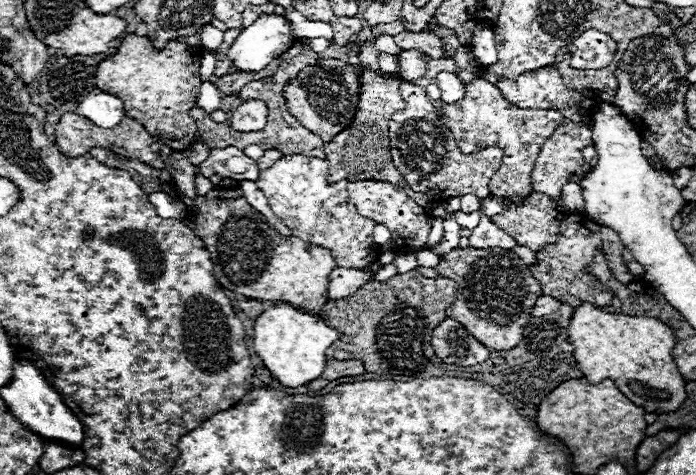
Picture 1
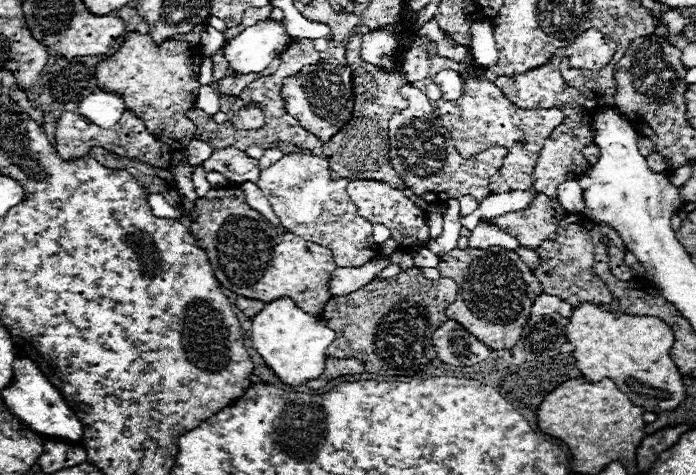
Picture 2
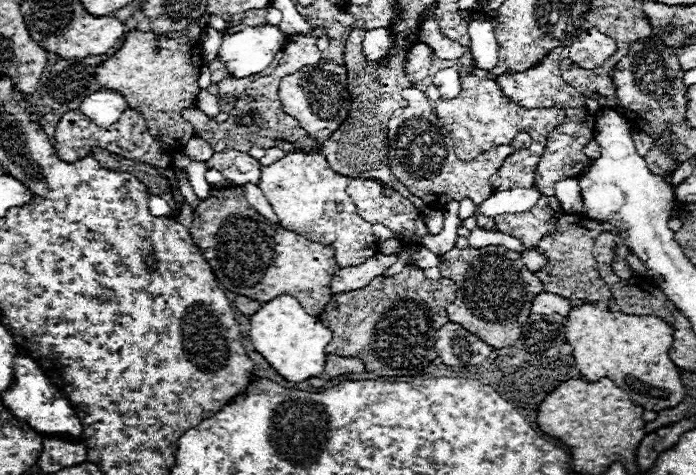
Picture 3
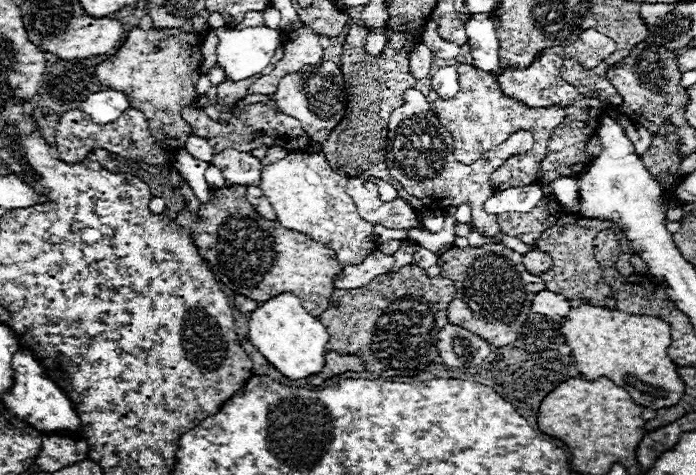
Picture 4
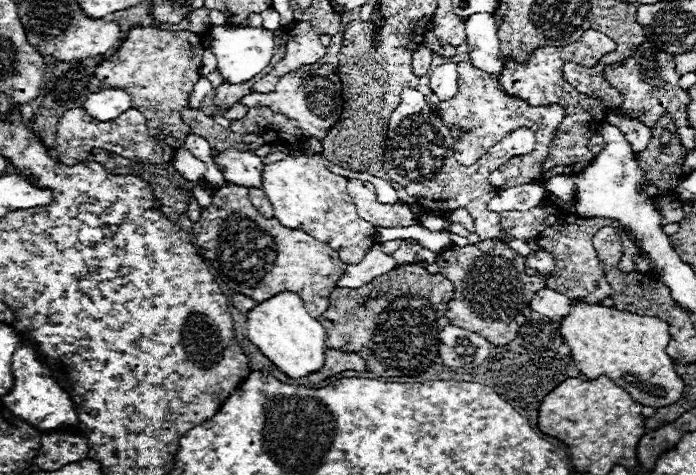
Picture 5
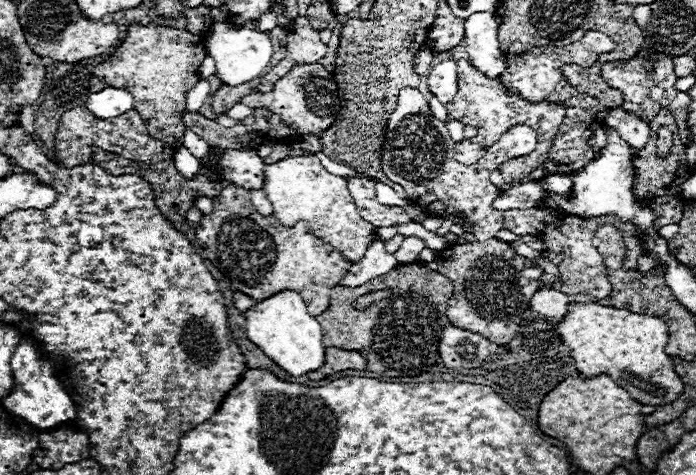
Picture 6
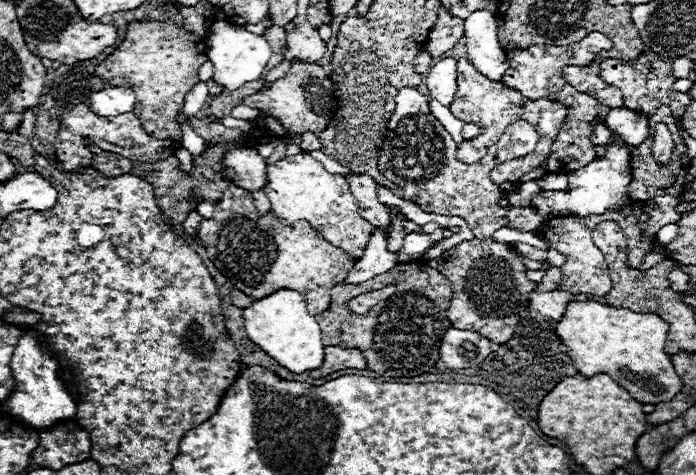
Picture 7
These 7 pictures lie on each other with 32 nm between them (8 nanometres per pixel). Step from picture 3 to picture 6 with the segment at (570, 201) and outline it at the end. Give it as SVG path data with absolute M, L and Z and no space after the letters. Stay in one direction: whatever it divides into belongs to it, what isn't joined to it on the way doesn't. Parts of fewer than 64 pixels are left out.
M554 174L554 176L546 176L538 182L546 192L554 192L554 194L562 194L562 196L570 196L572 192L572 180L564 174Z

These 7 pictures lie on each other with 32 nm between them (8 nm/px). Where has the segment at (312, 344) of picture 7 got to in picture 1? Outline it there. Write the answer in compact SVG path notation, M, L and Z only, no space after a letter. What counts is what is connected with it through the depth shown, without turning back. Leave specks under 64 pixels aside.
M278 302L272 308L264 310L254 320L254 330L256 354L262 358L264 368L272 374L272 378L286 388L298 388L320 378L326 366L326 348L342 336L336 328L330 328L318 316L300 314L288 302Z

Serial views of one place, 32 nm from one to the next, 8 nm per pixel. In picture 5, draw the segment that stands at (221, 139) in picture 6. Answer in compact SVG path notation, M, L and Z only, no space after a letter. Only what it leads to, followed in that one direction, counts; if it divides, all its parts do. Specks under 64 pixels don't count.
M254 106L254 108L248 108L248 114L240 120L232 120L230 126L220 126L216 124L212 118L208 118L202 110L194 110L194 108L184 108L182 110L182 120L190 126L190 130L198 136L202 136L204 140L208 140L208 144L212 146L214 152L220 152L220 150L226 150L226 148L236 148L236 150L256 150L264 144L268 146L274 146L274 144L282 144L286 148L294 148L294 146L302 146L306 142L306 136L302 134L300 126L294 122L294 120L288 120L286 116L282 114L276 114L272 112L270 108L266 106Z

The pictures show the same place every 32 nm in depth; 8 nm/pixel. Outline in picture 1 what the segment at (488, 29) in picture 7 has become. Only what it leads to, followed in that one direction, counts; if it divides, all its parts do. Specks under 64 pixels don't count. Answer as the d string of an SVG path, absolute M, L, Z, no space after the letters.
M480 22L480 24L474 26L470 50L474 52L476 60L482 66L492 66L492 64L498 62L498 50L496 50L496 42L494 42L494 32L492 32L492 28L488 24Z

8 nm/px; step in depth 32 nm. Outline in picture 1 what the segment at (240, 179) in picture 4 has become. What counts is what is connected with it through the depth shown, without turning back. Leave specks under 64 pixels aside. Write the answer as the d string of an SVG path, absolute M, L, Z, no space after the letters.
M234 146L210 150L208 158L196 166L196 172L200 172L206 178L218 174L224 178L234 178L238 182L240 180L256 180L260 174L256 162L252 158L244 156L242 150L238 150Z

